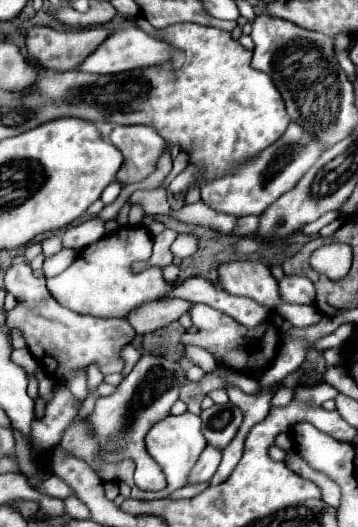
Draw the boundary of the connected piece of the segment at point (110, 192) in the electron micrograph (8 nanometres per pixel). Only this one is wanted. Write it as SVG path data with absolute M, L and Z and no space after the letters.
M111 182L105 190L103 190L103 194L101 194L101 202L107 206L107 204L111 204L117 196L119 196L119 192L121 192L121 186L117 184L117 182Z

